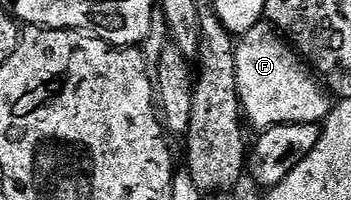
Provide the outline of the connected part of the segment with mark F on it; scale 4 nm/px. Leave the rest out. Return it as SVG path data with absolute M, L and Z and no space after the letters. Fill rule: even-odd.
M261 22L252 24L247 29L246 36L237 44L239 56L238 96L242 99L242 110L249 126L265 129L281 123L321 124L332 110L331 96L324 90L323 84L312 74L311 68L307 66L302 56L288 42L286 36L273 23Z

